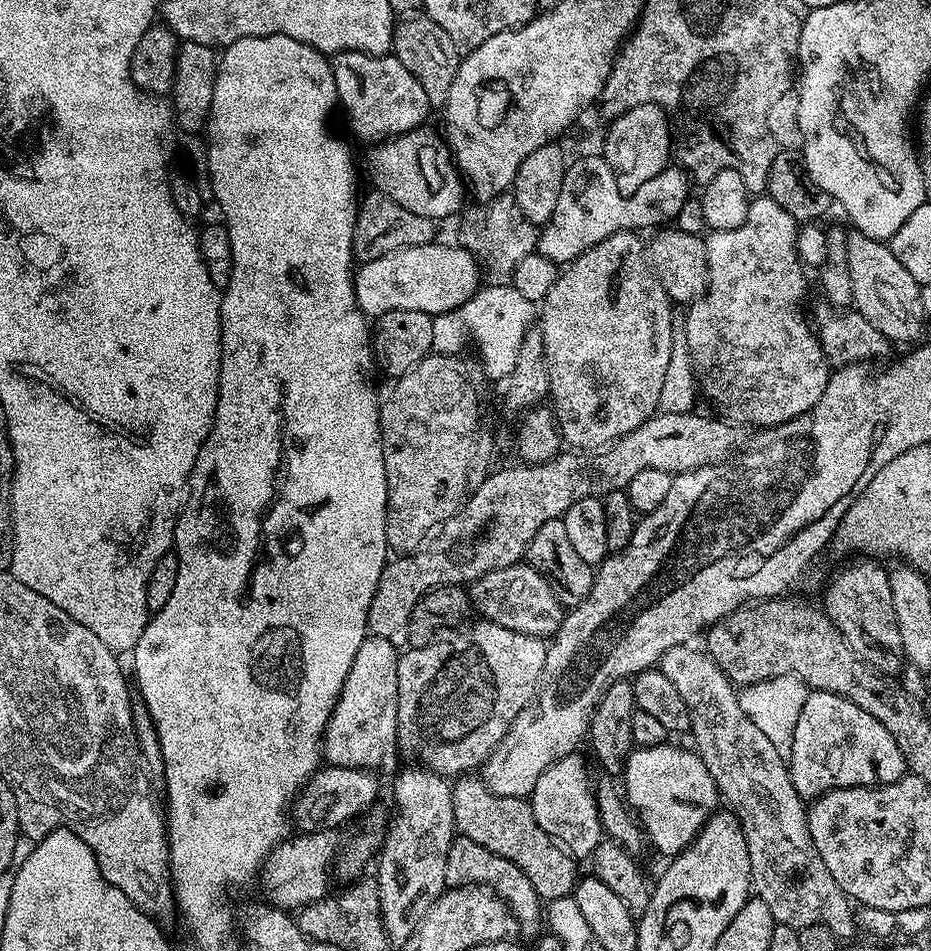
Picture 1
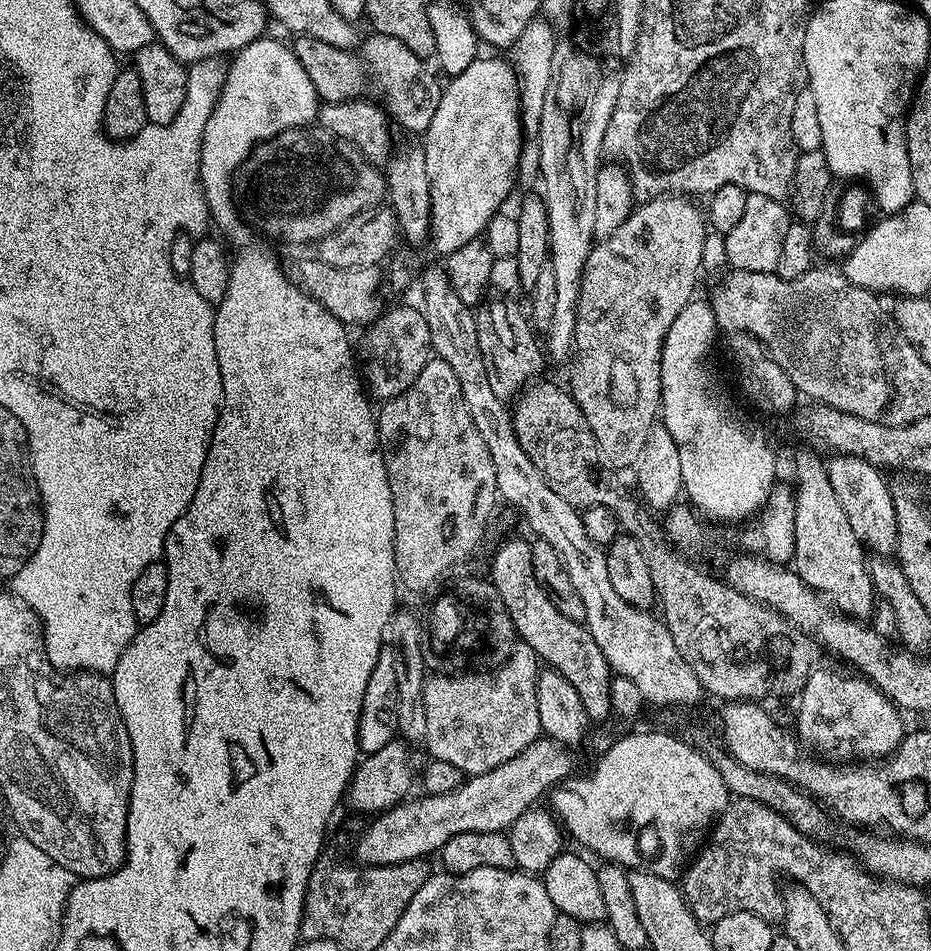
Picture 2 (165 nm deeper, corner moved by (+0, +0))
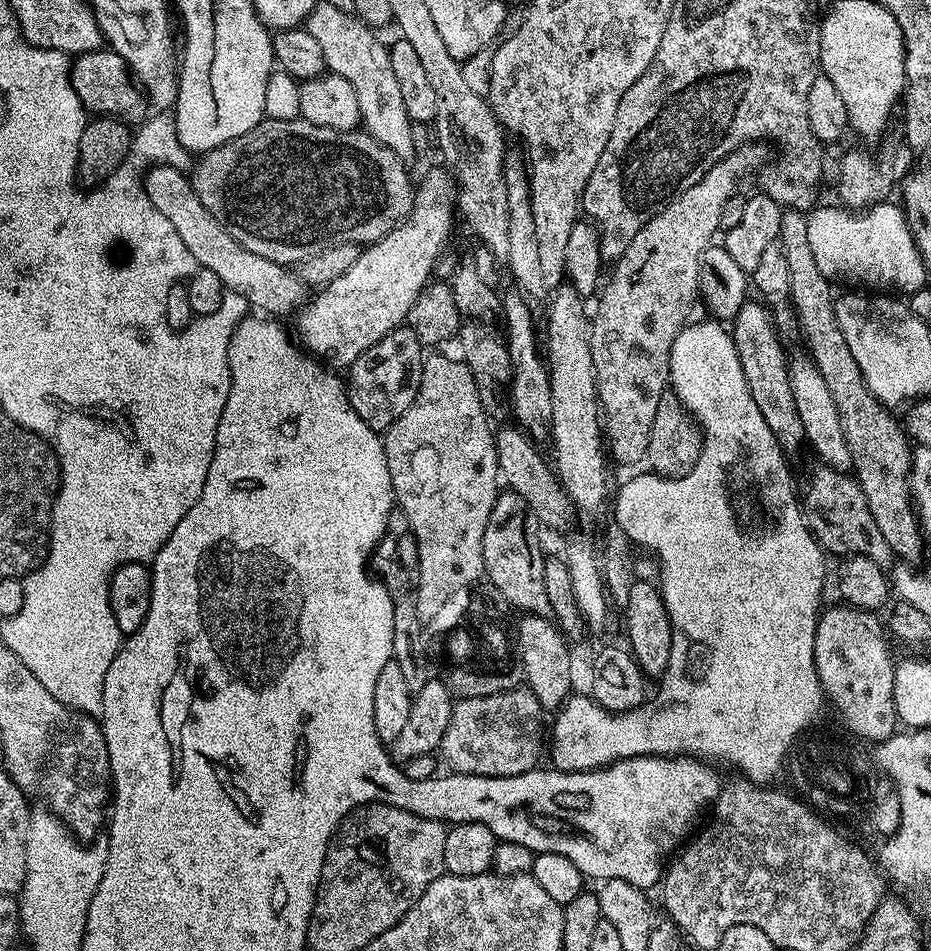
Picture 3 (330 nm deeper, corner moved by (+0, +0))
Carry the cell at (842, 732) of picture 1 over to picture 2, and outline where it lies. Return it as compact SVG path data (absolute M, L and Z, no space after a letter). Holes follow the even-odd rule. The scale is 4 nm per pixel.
M824 667L813 668L812 673L808 676L808 681L804 683L804 689L798 693L800 709L796 712L794 732L799 743L805 749L815 753L817 757L828 762L872 762L877 758L891 757L906 735L903 720L905 717L902 715L901 709L897 708L888 697L880 693L863 676L853 674L851 671L848 671L849 673L839 672L836 668Z

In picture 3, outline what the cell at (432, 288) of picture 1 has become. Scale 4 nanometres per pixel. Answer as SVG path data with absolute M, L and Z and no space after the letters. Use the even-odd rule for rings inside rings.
M153 164L143 173L142 179L150 202L154 202L165 218L170 218L170 226L178 230L178 238L182 238L186 250L190 250L193 261L199 267L218 274L229 293L242 294L255 311L256 308L260 311L257 313L272 318L284 318L288 311L291 313L305 303L306 285L299 275L291 267L262 258L254 254L254 250L246 250L246 246L230 238L218 218L202 206L198 194L192 189L191 179L181 169L169 164Z

